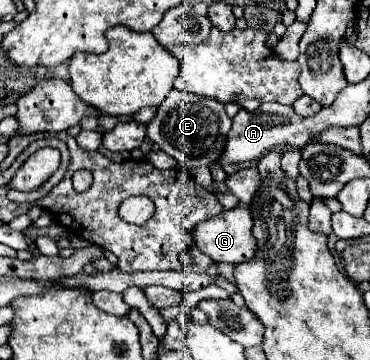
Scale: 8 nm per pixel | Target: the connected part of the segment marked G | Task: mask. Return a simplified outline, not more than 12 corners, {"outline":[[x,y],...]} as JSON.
{"outline":[[247,206],[195,226],[193,238],[213,262],[233,266],[255,256]]}

